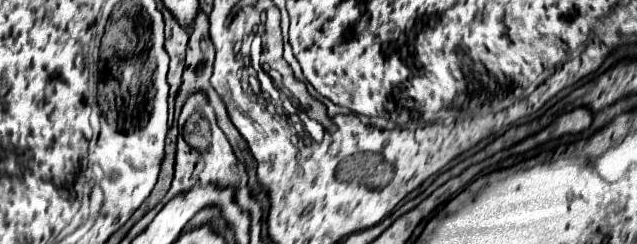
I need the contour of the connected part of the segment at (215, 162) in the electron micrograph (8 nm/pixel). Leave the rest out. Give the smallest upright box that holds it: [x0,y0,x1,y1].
[164,92,248,200]

